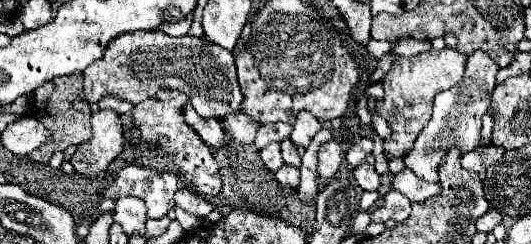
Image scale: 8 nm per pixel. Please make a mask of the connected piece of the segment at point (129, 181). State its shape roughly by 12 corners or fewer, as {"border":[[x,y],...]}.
{"border":[[131,165],[103,195],[139,197],[161,219],[183,187],[175,173]]}

